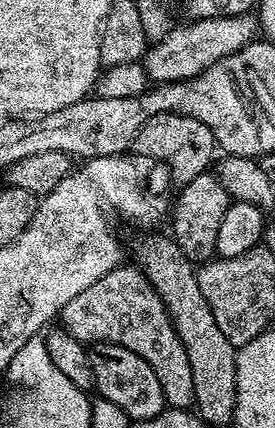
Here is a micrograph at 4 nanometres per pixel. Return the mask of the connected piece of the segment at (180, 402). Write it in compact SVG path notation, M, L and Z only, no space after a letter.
M117 266L111 273L95 281L95 285L83 289L79 297L71 297L60 313L60 322L65 322L62 323L64 330L70 331L80 343L114 343L131 349L131 353L139 353L139 357L143 357L143 361L155 369L155 377L159 377L163 385L166 404L173 409L192 408L196 401L194 378L183 341L176 335L159 293L152 287L151 281L147 281L141 268L125 266Z

